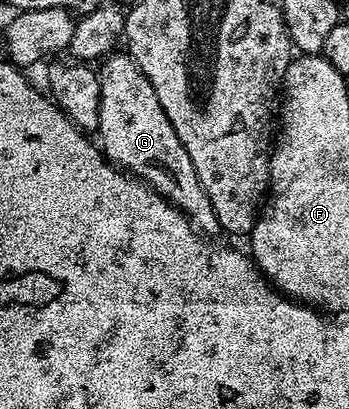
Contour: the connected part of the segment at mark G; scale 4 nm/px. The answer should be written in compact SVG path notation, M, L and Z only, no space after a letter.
M109 55L104 58L100 66L99 76L101 79L101 102L99 103L99 123L97 124L96 136L101 136L99 148L105 154L108 161L116 163L127 173L132 173L140 181L153 188L161 197L168 199L175 208L181 210L193 228L202 235L217 233L219 226L213 213L211 200L207 197L207 191L199 183L199 175L195 175L195 163L191 163L191 155L187 155L187 147L175 135L175 127L171 127L171 119L167 119L167 111L163 111L163 103L159 103L159 95L155 95L155 87L143 75L143 71L134 63L128 55Z

